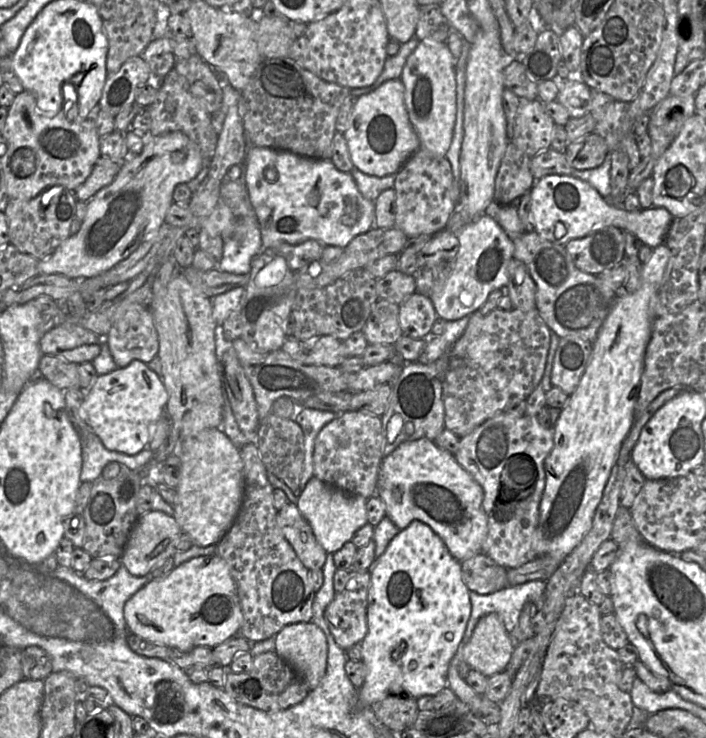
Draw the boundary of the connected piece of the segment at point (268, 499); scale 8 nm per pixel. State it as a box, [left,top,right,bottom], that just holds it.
[216,442,316,642]

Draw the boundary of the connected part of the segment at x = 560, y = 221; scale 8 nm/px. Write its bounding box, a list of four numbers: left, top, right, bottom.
[531,175,674,248]

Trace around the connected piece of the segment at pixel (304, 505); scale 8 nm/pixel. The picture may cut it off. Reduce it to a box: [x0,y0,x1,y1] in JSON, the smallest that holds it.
[297,477,368,554]

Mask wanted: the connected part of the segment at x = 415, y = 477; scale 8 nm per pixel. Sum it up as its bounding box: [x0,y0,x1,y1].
[376,438,488,561]

